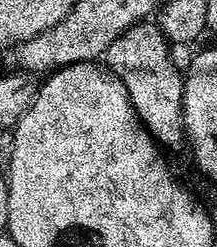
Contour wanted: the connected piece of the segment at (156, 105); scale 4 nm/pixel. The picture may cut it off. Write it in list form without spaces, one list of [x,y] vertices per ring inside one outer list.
[[[155,21],[136,22],[129,30],[122,32],[118,40],[110,46],[106,55],[107,69],[126,88],[130,104],[140,117],[140,122],[148,133],[156,139],[161,147],[176,146],[185,141],[184,109],[184,76],[181,67],[176,67],[172,59],[173,47]]]

